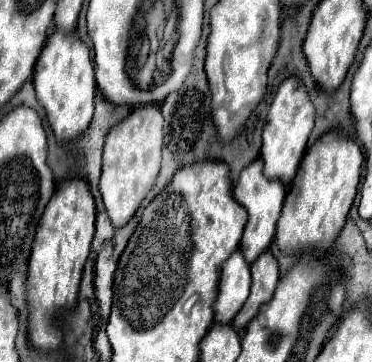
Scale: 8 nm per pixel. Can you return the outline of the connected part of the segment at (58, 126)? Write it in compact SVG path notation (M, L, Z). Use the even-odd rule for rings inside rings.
M53 31L53 35L49 35L39 61L35 63L33 85L37 91L37 101L47 111L47 121L57 141L71 141L89 127L93 117L95 73L87 45L77 41L73 33Z

